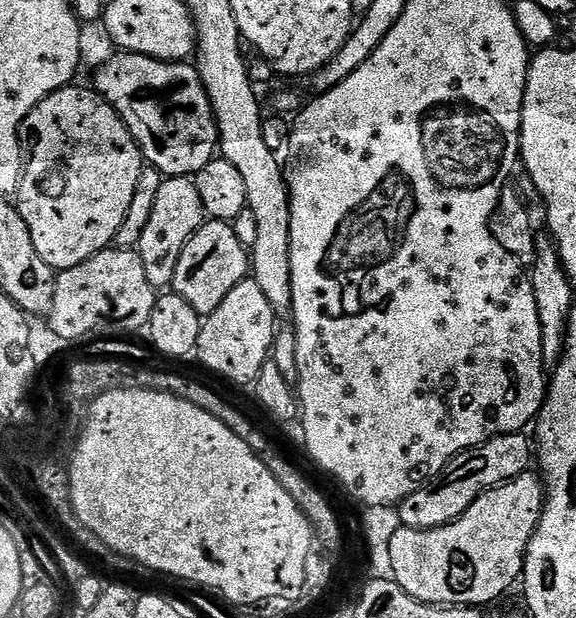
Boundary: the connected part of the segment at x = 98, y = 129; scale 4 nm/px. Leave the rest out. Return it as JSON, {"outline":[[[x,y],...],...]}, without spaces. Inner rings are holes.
{"outline":[[[72,83],[63,89],[53,91],[21,123],[23,136],[27,137],[23,178],[17,194],[17,208],[21,219],[29,227],[29,235],[33,235],[33,247],[37,247],[37,255],[49,263],[56,271],[72,269],[85,259],[97,255],[114,242],[121,223],[125,220],[125,211],[129,211],[129,203],[133,203],[133,191],[137,187],[137,179],[144,167],[143,153],[137,147],[133,135],[127,130],[127,124],[119,118],[119,113],[100,97],[94,88],[82,89],[79,83]],[[59,157],[67,161],[67,173],[75,173],[79,169],[79,189],[75,189],[75,181],[67,181],[67,189],[63,189],[63,197],[43,197],[39,193],[39,181],[43,181],[43,173],[51,173],[55,165],[59,165]]]}

